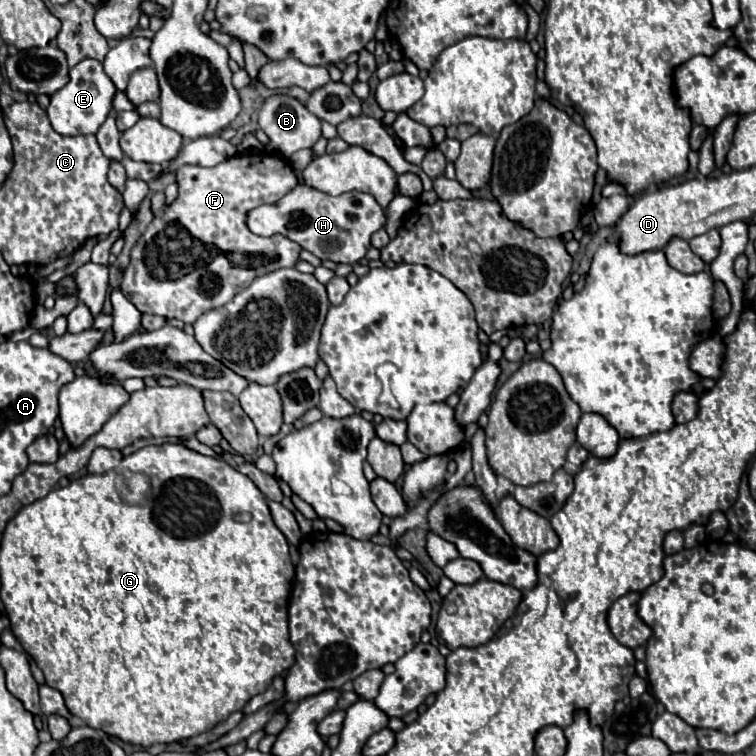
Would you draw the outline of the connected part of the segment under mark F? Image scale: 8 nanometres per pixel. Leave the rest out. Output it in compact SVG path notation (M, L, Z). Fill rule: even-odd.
M250 153L250 155L234 155L216 167L198 167L198 165L182 165L176 171L178 197L164 209L160 217L156 217L148 229L140 235L136 245L130 251L130 263L122 277L122 293L134 303L140 313L152 313L160 317L176 317L184 323L194 323L202 313L222 307L236 293L246 289L256 277L266 275L270 271L282 267L294 267L302 247L284 237L260 237L248 231L246 213L264 205L278 203L288 191L298 185L298 177L290 163L272 153ZM190 263L198 263L190 271ZM234 263L256 263L256 269L248 269Z

